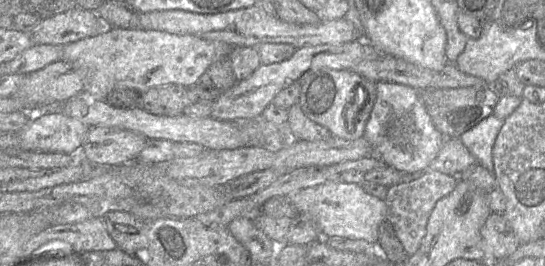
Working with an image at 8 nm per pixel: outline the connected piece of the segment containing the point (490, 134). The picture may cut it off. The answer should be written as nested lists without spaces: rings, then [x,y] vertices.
[[[490,115],[459,137],[476,162],[493,174],[493,146],[503,122],[494,115]]]

